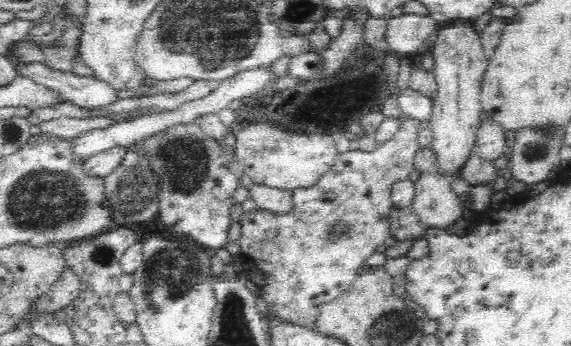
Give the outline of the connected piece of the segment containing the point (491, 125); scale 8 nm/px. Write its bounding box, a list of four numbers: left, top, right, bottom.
[473,117,505,161]

